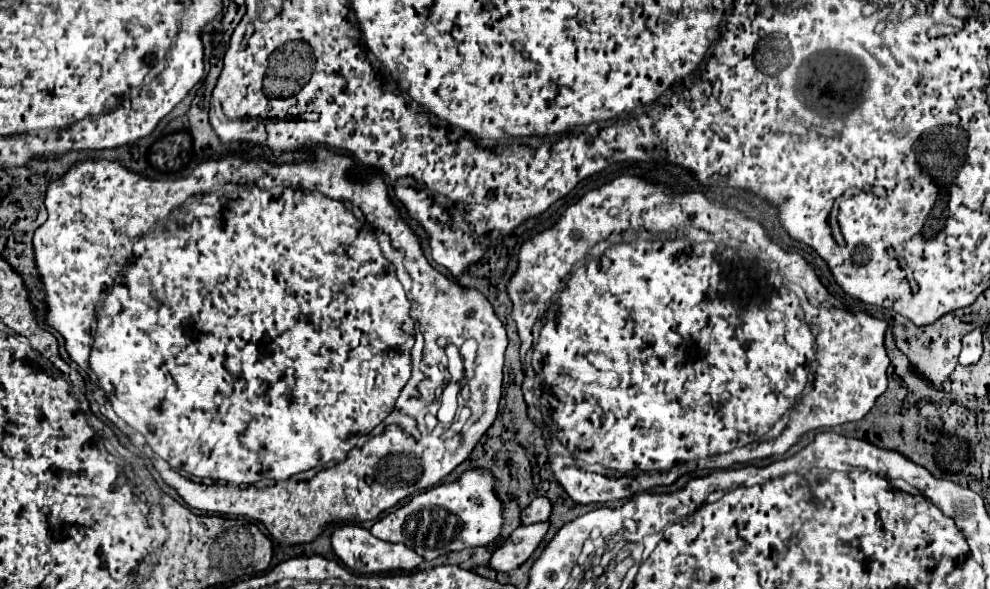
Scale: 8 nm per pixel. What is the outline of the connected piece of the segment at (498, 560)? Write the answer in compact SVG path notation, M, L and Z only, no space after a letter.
M540 522L540 524L528 524L528 526L520 526L516 528L508 542L504 542L492 556L490 566L498 572L512 572L518 566L522 566L532 554L534 550L540 546L542 538L548 532L548 522Z

